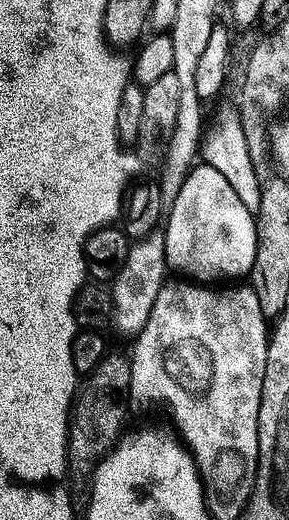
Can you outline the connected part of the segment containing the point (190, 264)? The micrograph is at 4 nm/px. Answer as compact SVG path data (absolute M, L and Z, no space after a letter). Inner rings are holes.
M200 167L188 174L175 196L175 205L170 205L165 216L167 267L191 282L242 281L242 276L250 277L257 262L256 213L238 197L220 171Z

